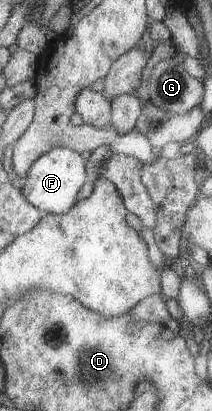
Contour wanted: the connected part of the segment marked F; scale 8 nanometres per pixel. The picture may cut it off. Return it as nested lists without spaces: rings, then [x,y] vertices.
[[[56,147],[34,163],[34,167],[23,180],[21,190],[25,199],[40,210],[48,214],[66,214],[78,202],[77,195],[87,181],[90,180],[83,155],[71,148]]]

